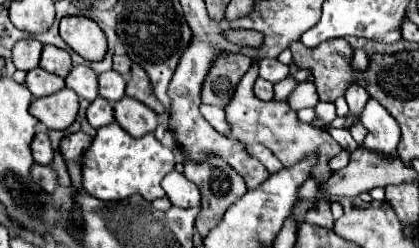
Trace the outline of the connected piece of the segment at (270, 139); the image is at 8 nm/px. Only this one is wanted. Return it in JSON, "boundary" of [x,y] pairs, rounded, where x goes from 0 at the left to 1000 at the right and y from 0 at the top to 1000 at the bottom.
{"boundary":[[[604,238],[604,262],[575,310],[575,327],[561,351],[561,375],[556,375],[551,407],[537,431],[537,480],[542,480],[547,512],[551,512],[547,536],[542,536],[542,552],[566,560],[566,569],[575,569],[585,585],[623,577],[623,585],[642,593],[656,617],[656,633],[680,673],[685,665],[704,665],[714,641],[723,641],[723,625],[752,609],[761,625],[761,673],[752,673],[752,690],[742,698],[742,714],[757,722],[761,738],[771,738],[771,722],[780,722],[780,706],[790,706],[785,641],[814,609],[814,585],[776,520],[757,520],[757,512],[742,512],[733,496],[718,496],[709,480],[709,456],[680,407],[671,407],[671,415],[661,415],[652,399],[642,415],[618,407],[604,383],[604,335],[618,310],[613,278],[618,278],[618,238]]]}

